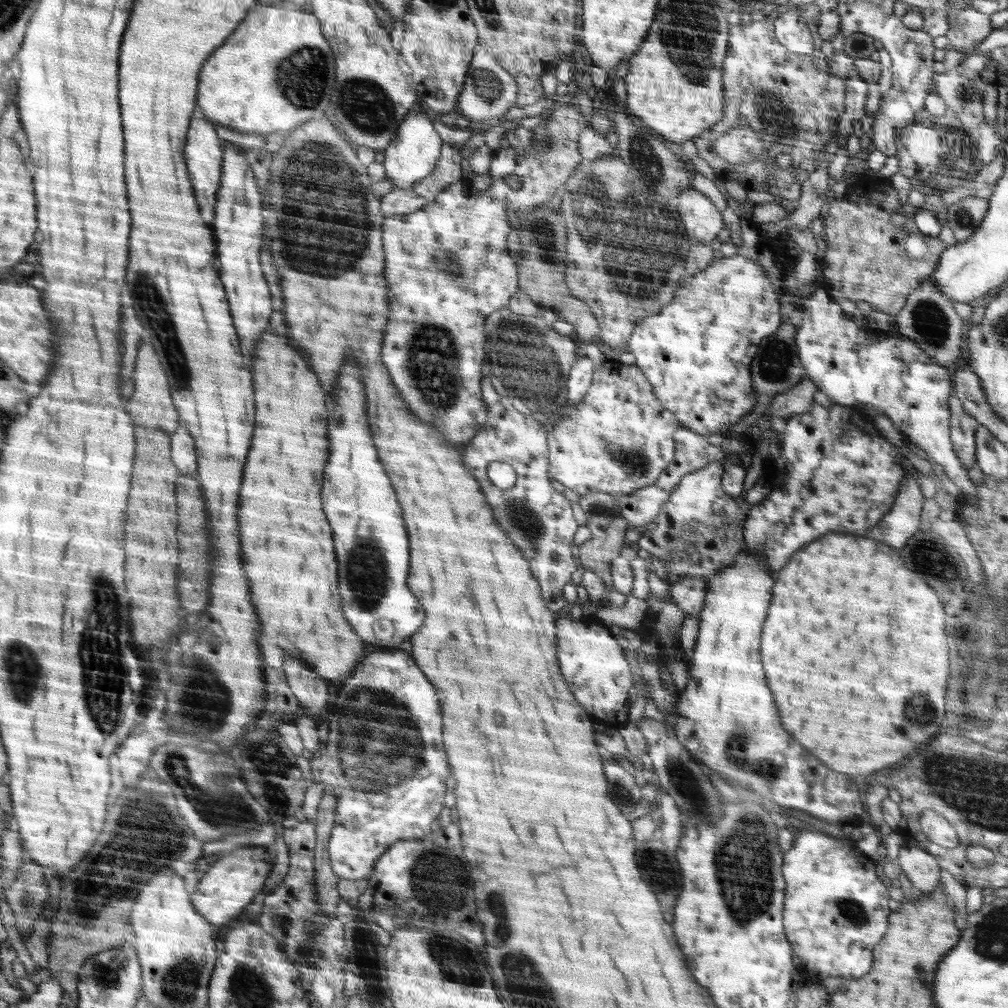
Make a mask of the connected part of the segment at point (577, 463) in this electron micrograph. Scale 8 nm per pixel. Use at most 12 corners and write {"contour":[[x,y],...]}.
{"contour":[[636,366],[596,368],[550,430],[550,477],[632,494],[675,456],[676,417]]}

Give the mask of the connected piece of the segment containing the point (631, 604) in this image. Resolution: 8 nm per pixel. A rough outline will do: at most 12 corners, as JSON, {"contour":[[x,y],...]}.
{"contour":[[627,594],[620,606],[594,608],[607,627],[638,629],[649,612],[647,600]]}

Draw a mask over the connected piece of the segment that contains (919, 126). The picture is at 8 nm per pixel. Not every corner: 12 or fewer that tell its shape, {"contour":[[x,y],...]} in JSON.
{"contour":[[929,93],[897,137],[915,197],[969,187],[984,165]]}

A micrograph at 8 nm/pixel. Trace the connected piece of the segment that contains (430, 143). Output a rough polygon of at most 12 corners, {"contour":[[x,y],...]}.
{"contour":[[424,113],[409,114],[383,150],[394,188],[437,168],[443,143]]}

